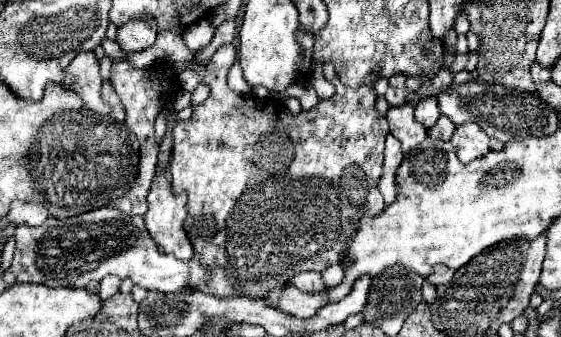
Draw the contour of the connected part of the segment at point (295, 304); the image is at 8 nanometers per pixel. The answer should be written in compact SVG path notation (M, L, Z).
M287 285L285 297L281 297L281 305L277 305L277 309L293 317L307 319L313 317L323 305L325 305L325 293L309 295L309 293L301 293L299 289L293 289L293 285Z

